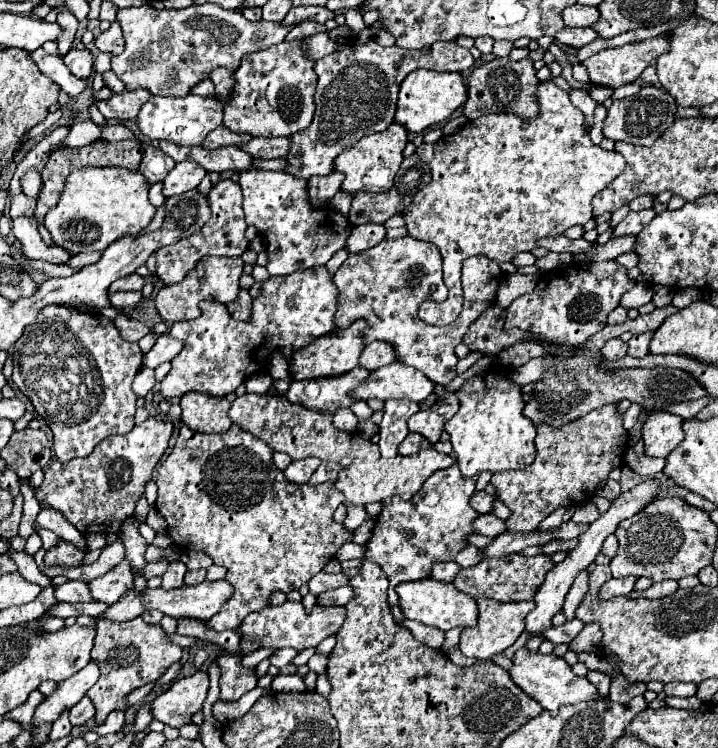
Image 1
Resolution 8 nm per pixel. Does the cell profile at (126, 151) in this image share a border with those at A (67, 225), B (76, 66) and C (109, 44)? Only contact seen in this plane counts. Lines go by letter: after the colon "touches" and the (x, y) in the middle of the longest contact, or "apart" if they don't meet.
A: touches (63, 189)
B: apart
C: apart

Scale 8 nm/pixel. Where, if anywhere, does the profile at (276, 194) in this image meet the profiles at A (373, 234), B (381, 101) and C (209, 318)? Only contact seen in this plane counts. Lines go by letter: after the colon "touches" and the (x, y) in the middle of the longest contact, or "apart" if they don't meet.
A: touches (348, 236)
B: touches (295, 175)
C: touches (297, 271)

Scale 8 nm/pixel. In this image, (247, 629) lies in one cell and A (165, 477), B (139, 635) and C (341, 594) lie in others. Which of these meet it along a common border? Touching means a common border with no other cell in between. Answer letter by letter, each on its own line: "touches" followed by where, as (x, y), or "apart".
A: touches (250, 613)
B: apart
C: touches (329, 605)

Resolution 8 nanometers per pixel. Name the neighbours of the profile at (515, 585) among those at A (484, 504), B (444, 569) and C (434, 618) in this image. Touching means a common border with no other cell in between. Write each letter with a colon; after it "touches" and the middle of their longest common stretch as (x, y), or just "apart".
A: apart
B: touches (456, 574)
C: touches (462, 591)

